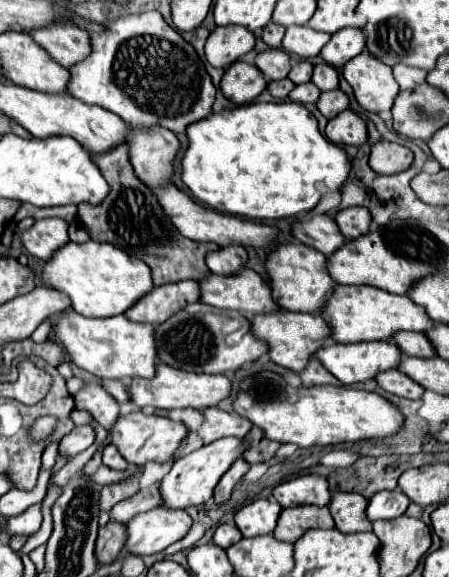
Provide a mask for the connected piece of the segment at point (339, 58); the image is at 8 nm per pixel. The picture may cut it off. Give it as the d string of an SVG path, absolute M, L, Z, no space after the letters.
M343 28L331 36L331 40L323 46L321 58L335 66L343 68L351 58L361 54L365 48L365 34L359 28Z

